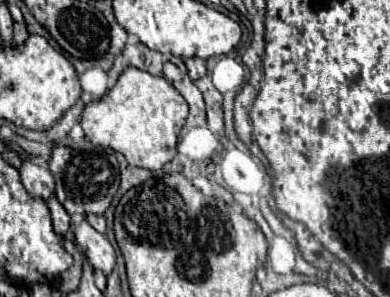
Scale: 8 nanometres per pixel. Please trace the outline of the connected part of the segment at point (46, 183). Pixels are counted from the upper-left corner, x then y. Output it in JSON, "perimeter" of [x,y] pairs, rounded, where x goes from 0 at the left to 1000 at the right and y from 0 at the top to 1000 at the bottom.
{"perimeter":[[[62,539],[56,566],[51,566],[51,593],[56,593],[56,620],[62,620],[67,646],[82,667],[103,667],[103,673],[123,680],[138,660],[138,599],[123,572],[123,552],[92,559],[77,539]]]}

